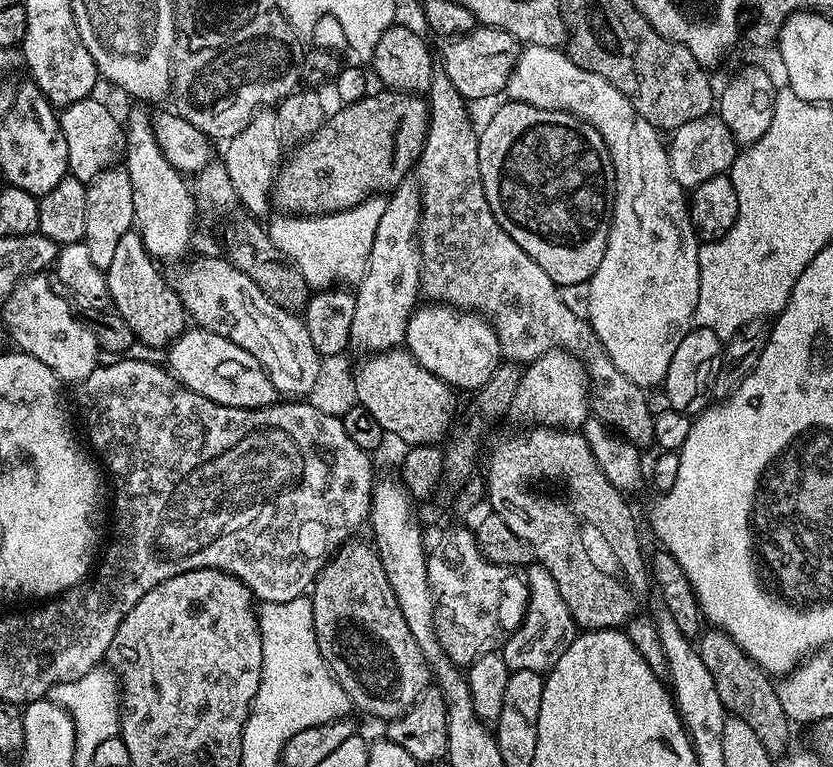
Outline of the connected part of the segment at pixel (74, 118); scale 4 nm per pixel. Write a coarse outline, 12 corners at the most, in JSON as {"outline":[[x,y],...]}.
{"outline":[[97,98],[59,113],[68,171],[91,182],[124,154],[124,124]]}

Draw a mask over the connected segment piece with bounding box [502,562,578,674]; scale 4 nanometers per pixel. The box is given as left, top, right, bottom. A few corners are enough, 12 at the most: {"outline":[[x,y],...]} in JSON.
{"outline":[[539,562],[527,565],[528,605],[502,644],[512,672],[546,674],[578,625]]}

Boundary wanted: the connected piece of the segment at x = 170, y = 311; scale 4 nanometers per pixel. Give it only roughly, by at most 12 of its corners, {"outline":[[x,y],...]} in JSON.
{"outline":[[139,232],[118,238],[106,275],[133,337],[164,350],[186,313]]}

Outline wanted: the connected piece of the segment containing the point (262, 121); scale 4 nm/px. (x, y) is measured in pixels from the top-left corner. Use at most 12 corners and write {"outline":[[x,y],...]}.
{"outline":[[275,111],[227,140],[239,207],[267,217],[282,163]]}

